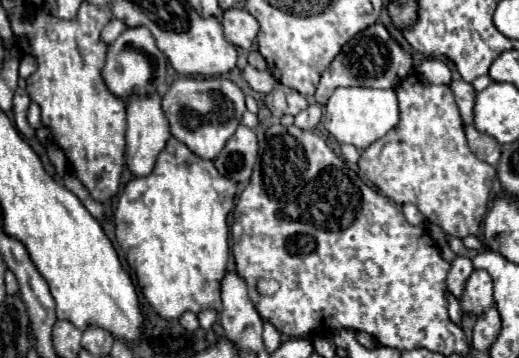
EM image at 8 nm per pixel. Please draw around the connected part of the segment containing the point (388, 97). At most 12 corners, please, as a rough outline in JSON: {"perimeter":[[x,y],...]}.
{"perimeter":[[336,88],[326,130],[358,150],[398,124],[394,90]]}

